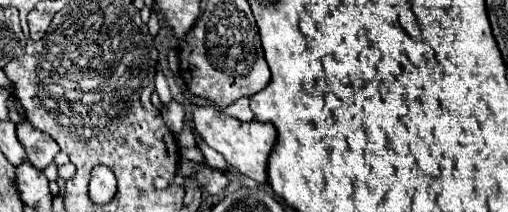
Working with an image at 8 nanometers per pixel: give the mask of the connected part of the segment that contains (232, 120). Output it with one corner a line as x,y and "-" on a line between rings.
194,105
192,109
192,123
196,127
196,133
218,153
224,155
224,159
236,167
240,173
266,183
266,163
268,163
268,155
274,147
276,141
276,129
272,123
260,123
260,121
240,121
236,117
230,117
226,113
220,113
214,107
200,107

